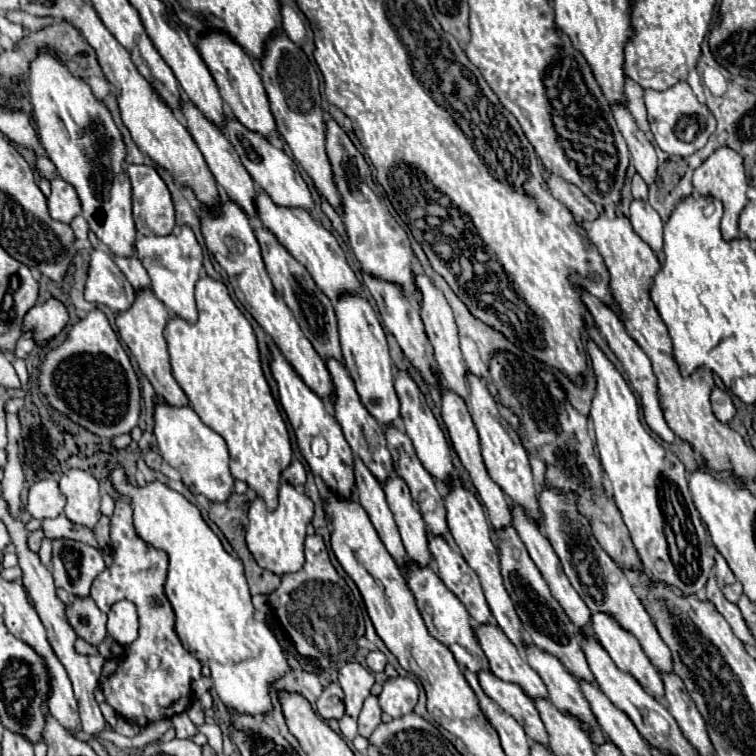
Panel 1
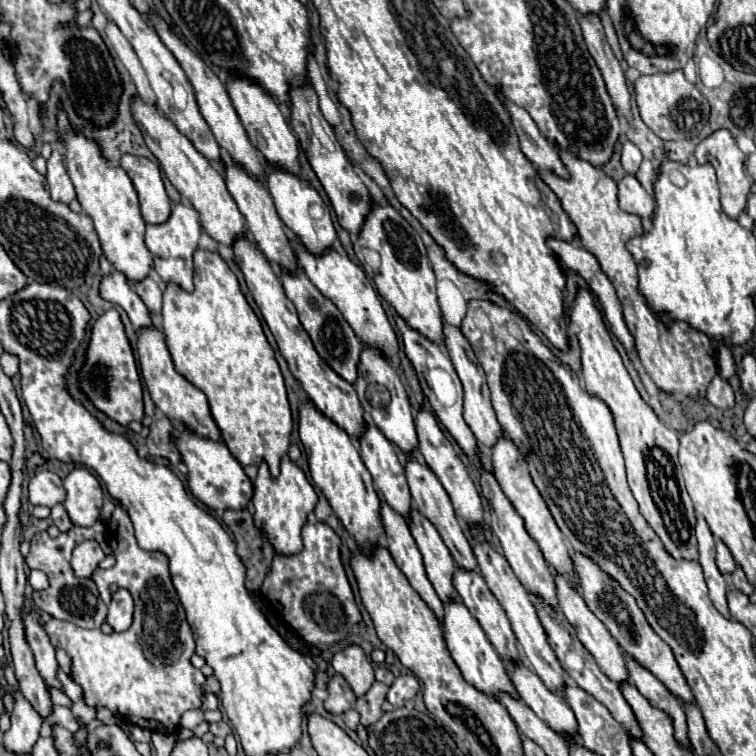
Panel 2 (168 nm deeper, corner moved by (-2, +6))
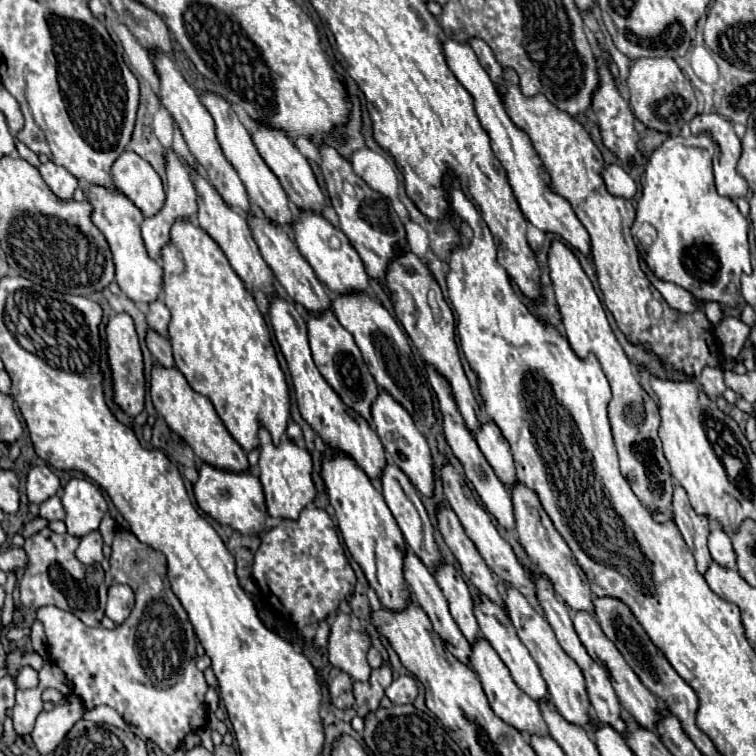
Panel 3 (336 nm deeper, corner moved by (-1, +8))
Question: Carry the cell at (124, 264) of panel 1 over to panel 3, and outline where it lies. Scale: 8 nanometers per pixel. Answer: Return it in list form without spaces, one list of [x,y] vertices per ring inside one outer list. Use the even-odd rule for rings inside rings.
[[[159,298],[155,300],[153,304],[149,304],[149,312],[147,312],[147,322],[149,322],[149,328],[159,332],[161,336],[169,338],[167,334],[167,326],[169,326],[169,320],[171,320],[171,312],[169,308],[165,306],[165,302]]]

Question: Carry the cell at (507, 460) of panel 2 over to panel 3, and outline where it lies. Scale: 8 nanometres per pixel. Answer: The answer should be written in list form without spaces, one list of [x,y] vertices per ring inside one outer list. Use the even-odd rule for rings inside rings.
[[[515,484],[515,488],[509,488],[511,492],[511,500],[513,500],[513,508],[515,508],[515,528],[519,534],[519,542],[523,546],[523,550],[527,552],[529,560],[535,564],[535,568],[549,578],[549,582],[553,584],[555,594],[573,610],[583,610],[593,614],[593,592],[587,584],[587,576],[583,576],[583,570],[579,568],[579,564],[575,564],[575,556],[569,550],[567,542],[559,536],[559,532],[555,532],[555,526],[551,524],[549,516],[543,512],[543,508],[539,508],[539,498],[535,496],[535,492],[531,492],[529,488],[523,488],[523,484]]]

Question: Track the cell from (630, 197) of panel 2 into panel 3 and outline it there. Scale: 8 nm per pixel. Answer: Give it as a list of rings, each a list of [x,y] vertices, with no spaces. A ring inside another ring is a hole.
[[[609,164],[601,170],[601,176],[605,180],[607,190],[613,196],[623,196],[623,198],[633,198],[633,194],[637,192],[637,186],[633,182],[633,178],[619,166],[619,164]]]

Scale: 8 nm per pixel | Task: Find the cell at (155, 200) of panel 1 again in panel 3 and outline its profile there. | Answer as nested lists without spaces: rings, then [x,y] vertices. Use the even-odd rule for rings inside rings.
[[[125,150],[111,168],[115,188],[125,194],[143,216],[155,216],[163,206],[163,184],[147,160]]]

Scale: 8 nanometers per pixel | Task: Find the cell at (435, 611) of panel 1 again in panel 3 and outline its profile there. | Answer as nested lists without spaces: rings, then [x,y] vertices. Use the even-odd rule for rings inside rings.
[[[479,640],[479,644],[475,644],[473,650],[473,656],[471,656],[471,662],[473,662],[473,670],[477,672],[481,684],[483,684],[483,690],[487,694],[487,700],[493,708],[493,712],[509,726],[517,728],[521,734],[527,734],[527,736],[549,736],[549,730],[547,730],[547,724],[543,720],[543,714],[539,710],[539,704],[535,700],[531,700],[517,684],[515,680],[511,678],[511,674],[507,672],[507,666],[503,664],[503,660],[499,660],[497,652],[491,648],[491,644],[487,644],[487,640]]]

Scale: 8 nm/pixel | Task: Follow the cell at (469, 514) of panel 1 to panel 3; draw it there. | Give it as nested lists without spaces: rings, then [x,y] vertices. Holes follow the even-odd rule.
[[[503,584],[501,590],[503,590],[505,604],[507,604],[507,614],[509,614],[513,626],[515,626],[515,630],[517,630],[517,636],[519,636],[519,640],[527,646],[529,654],[533,656],[533,660],[537,662],[537,666],[539,666],[539,670],[541,670],[541,674],[543,674],[543,678],[545,678],[545,682],[547,682],[547,686],[549,686],[551,702],[555,704],[557,712],[559,712],[567,722],[571,722],[571,724],[575,724],[575,726],[587,728],[587,726],[595,720],[595,716],[593,716],[593,712],[591,712],[589,694],[587,694],[587,686],[585,686],[585,678],[583,678],[583,674],[581,674],[581,668],[579,668],[577,662],[559,646],[559,642],[557,642],[557,638],[555,638],[555,632],[553,632],[553,628],[547,624],[545,616],[543,616],[535,606],[531,606],[529,600],[527,600],[523,594],[515,592],[515,588],[511,588],[511,586],[507,586],[507,584]]]

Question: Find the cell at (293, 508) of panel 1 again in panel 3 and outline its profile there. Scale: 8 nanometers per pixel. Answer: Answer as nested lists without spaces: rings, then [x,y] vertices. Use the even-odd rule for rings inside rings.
[[[261,426],[259,428],[261,456],[259,456],[259,480],[265,490],[265,502],[269,516],[291,518],[299,516],[299,512],[315,500],[315,484],[313,484],[313,458],[305,448],[299,448],[291,438],[281,436],[279,444],[271,442],[271,434]]]

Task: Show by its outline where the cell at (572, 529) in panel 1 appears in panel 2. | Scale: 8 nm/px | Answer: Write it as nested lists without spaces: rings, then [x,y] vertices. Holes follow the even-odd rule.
[[[570,552],[572,564],[574,564],[574,574],[578,576],[578,590],[588,604],[588,608],[604,622],[604,626],[610,630],[610,634],[616,638],[616,642],[622,646],[624,652],[628,652],[634,660],[638,660],[644,668],[648,668],[660,682],[666,684],[666,688],[678,696],[682,702],[694,702],[694,696],[686,684],[686,678],[672,654],[672,648],[654,632],[654,628],[648,624],[644,612],[636,604],[636,600],[612,578],[608,576],[592,558],[580,554],[580,552]]]

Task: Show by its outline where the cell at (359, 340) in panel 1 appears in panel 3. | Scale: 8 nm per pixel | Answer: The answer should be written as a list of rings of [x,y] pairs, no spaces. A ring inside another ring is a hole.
[[[381,390],[381,394],[377,396],[377,400],[373,404],[371,414],[373,414],[373,424],[375,424],[375,430],[377,430],[377,436],[383,444],[383,448],[385,448],[385,452],[387,452],[389,464],[395,464],[411,480],[411,484],[419,490],[421,496],[431,498],[433,490],[435,490],[431,450],[429,450],[429,444],[427,444],[425,436],[417,430],[415,422],[407,414],[407,410],[401,404],[395,404],[395,400],[391,400],[391,396],[387,396],[387,392]]]

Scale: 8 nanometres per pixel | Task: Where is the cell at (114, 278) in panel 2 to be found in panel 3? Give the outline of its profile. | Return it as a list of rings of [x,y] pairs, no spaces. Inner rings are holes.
[[[149,330],[147,334],[147,346],[153,354],[153,358],[165,366],[165,368],[175,368],[175,360],[173,360],[173,350],[171,350],[171,344],[165,336],[157,334],[155,330]]]

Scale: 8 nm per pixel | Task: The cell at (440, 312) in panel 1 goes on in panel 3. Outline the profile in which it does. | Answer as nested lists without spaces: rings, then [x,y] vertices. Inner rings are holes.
[[[487,422],[479,428],[479,432],[475,434],[475,440],[477,440],[483,456],[487,458],[487,462],[495,470],[497,478],[507,488],[511,488],[517,482],[515,464],[513,464],[513,456],[511,456],[509,448],[507,448],[507,440],[499,432],[499,428],[495,428],[495,424]]]

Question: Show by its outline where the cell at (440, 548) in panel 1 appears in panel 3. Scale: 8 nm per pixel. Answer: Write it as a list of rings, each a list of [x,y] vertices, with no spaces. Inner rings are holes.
[[[481,596],[481,600],[475,604],[475,616],[477,616],[477,620],[479,620],[479,628],[481,628],[483,636],[485,636],[485,640],[493,646],[493,650],[495,650],[495,652],[499,654],[499,658],[505,662],[505,666],[509,668],[509,672],[511,672],[513,680],[517,682],[517,686],[519,686],[525,694],[529,694],[533,700],[547,704],[547,702],[549,702],[549,700],[547,700],[547,684],[545,684],[545,680],[543,680],[543,676],[541,676],[541,672],[539,672],[535,660],[531,658],[529,650],[527,650],[527,648],[523,646],[523,642],[519,640],[519,636],[517,636],[517,632],[515,632],[515,628],[513,628],[513,624],[511,624],[511,620],[507,618],[505,610],[503,610],[501,606],[497,606],[495,602],[487,600],[485,596]]]

